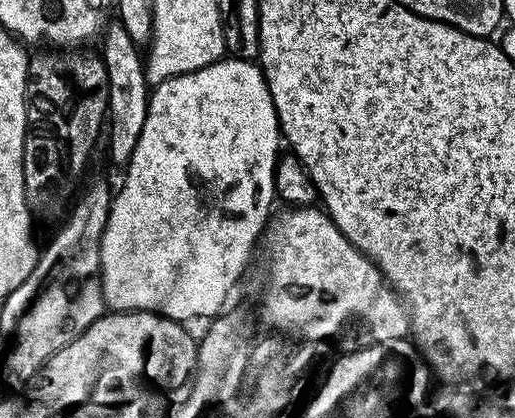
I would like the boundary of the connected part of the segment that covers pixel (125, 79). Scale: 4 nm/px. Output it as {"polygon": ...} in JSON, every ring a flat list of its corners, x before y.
{"polygon":[[113,20,106,25,100,35,99,53,107,68,107,88,109,89,109,109,107,111,107,138,109,134,109,158,118,168,129,165,135,152,135,144,139,144,139,136,143,136,143,124,147,121,147,108,151,87,145,79,145,63,139,48,127,36,127,28,121,21]]}

